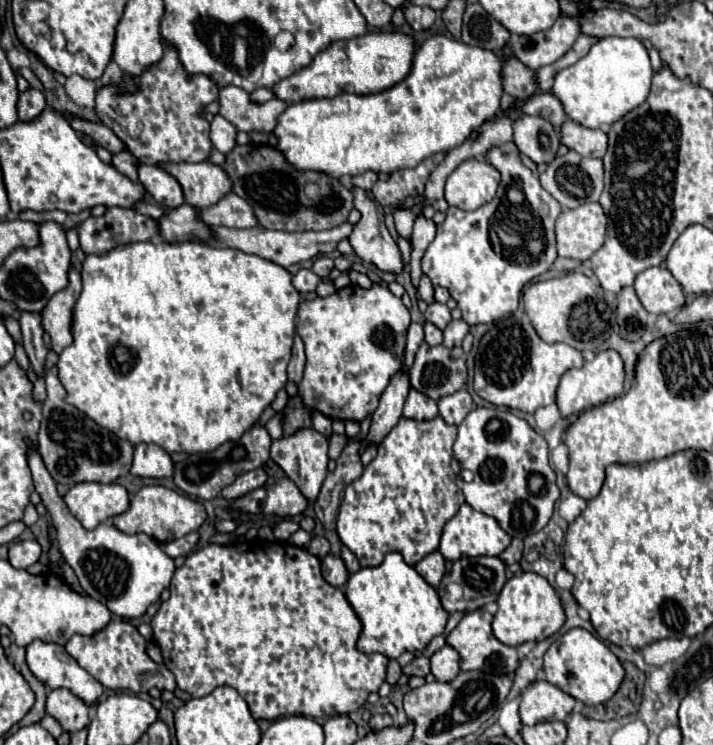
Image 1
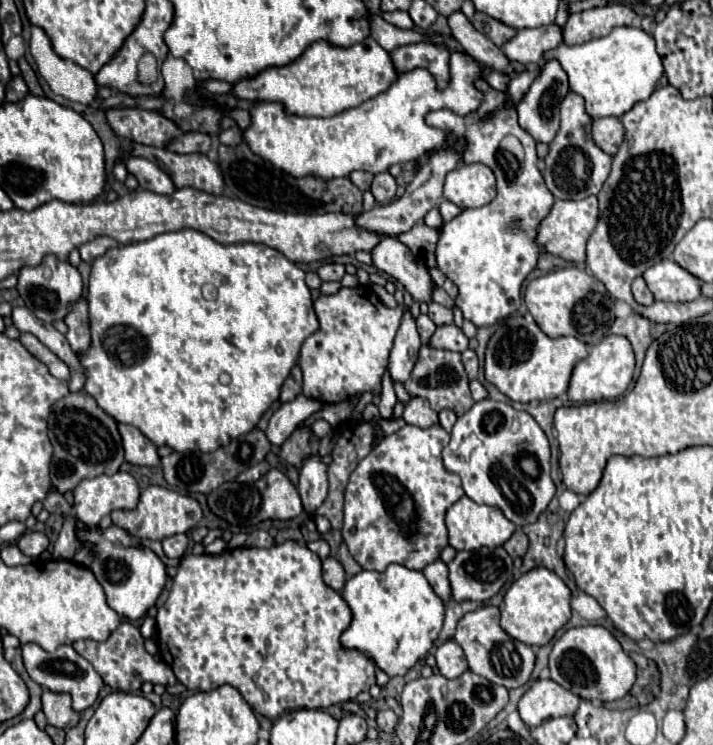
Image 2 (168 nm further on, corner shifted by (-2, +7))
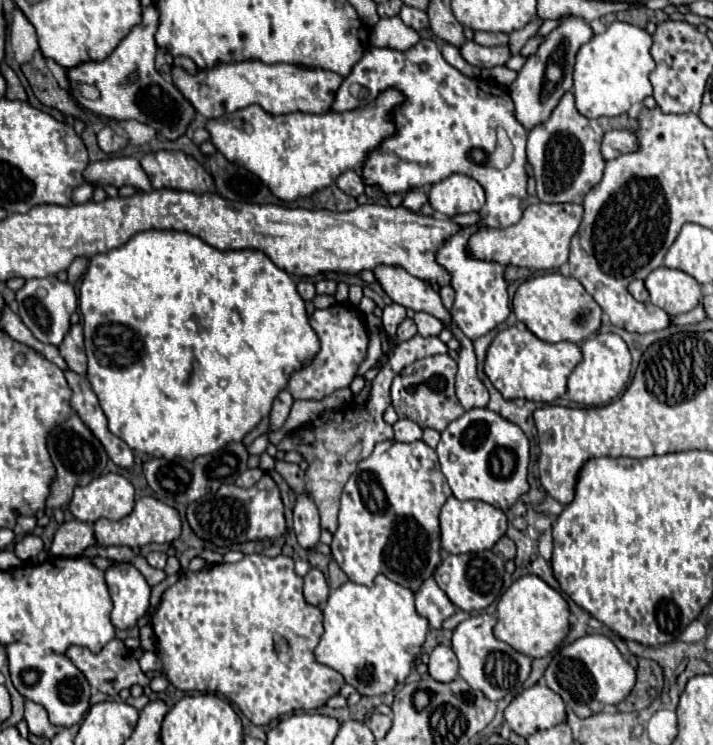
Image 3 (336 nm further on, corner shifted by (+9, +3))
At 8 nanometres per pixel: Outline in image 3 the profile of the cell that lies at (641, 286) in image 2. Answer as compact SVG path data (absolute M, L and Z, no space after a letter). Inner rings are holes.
M632 280L632 284L628 286L630 294L638 300L638 302L646 302L648 300L648 290L644 288L644 282L642 280Z

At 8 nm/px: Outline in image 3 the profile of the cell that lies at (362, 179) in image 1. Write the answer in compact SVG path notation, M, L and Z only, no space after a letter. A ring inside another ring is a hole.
M348 170L348 172L340 174L338 180L336 180L336 186L338 186L342 192L346 192L346 194L350 194L350 196L354 196L354 198L364 192L364 184L362 184L362 180L360 180L360 176L358 176L356 170Z

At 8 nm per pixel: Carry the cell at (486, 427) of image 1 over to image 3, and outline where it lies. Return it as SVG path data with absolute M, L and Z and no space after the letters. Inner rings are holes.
M472 408L442 432L436 454L458 500L482 500L508 510L528 492L528 438L524 432L488 408Z

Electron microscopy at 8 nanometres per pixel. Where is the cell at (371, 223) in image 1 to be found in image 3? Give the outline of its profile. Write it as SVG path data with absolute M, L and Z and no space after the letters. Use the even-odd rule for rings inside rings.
M378 266L376 268L376 278L382 284L384 292L400 306L412 308L414 312L428 312L436 316L444 328L450 330L452 326L452 316L450 310L444 308L440 294L420 278L404 272L404 268L396 266Z

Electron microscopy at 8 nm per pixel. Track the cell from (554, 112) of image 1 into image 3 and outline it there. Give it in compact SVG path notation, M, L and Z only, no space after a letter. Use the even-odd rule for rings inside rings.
M566 92L552 116L530 130L528 134L528 162L536 178L536 192L540 202L582 202L592 186L596 186L604 172L604 158L600 152L600 140L604 132L620 128L636 132L636 118L622 114L616 118L590 120L582 116L574 106L572 92Z

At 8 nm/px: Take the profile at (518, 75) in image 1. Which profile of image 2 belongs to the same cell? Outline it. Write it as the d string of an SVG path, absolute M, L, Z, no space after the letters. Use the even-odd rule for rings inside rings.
M455 12L449 16L449 28L453 38L463 46L463 50L473 56L477 62L489 66L491 70L503 72L503 74L513 74L513 64L503 56L503 50L491 40L487 40L483 34L479 34L465 18L463 12Z

